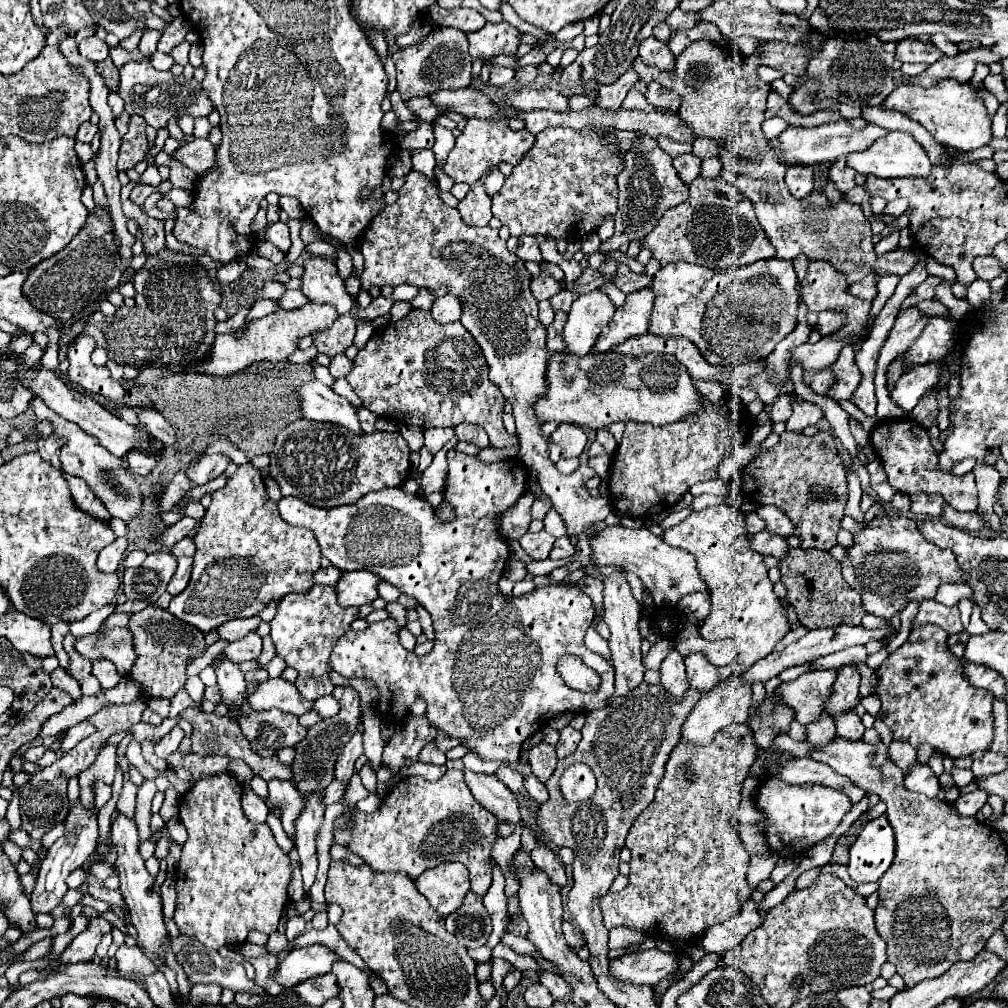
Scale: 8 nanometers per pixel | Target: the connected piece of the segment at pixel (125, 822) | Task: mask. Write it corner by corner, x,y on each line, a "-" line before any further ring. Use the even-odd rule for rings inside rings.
119,813
113,823
111,823
111,833
113,833
113,847
117,849
117,867
119,867
119,879
121,879
121,893
129,905
129,913
131,913
131,923
137,929
139,941
141,945
159,955
159,961
163,961
163,937
167,935
167,929
163,925
163,913
161,913
161,897
153,887
153,877
149,875
149,871
145,869
145,861
139,855
139,837
137,837
137,825
135,819
125,817
123,813

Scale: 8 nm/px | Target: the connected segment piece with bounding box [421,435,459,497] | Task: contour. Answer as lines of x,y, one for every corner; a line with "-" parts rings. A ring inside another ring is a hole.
455,435
441,451
435,453
433,463
423,471
423,477
421,477
421,493
425,497
429,493
433,493
433,491
443,491
443,487
445,487
445,475
447,475
447,457
445,457
445,453
454,448
458,442
459,440

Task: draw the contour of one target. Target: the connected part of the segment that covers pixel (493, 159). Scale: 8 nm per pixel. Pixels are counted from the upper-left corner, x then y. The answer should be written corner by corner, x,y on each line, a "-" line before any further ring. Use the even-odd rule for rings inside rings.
469,119
465,131
457,137
455,147
451,149
447,163
445,163
445,173
455,181
455,183
467,183
475,185
481,177
485,177
491,169
495,169
501,161
507,161
511,165
517,165
523,155
533,147
533,135
525,129
521,131
511,131
507,121
481,121
481,119

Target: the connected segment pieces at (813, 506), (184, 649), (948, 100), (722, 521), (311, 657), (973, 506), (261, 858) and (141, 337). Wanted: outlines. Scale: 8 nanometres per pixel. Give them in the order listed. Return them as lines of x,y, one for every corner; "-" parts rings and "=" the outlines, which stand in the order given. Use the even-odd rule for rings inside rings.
785,431
779,435
779,443
773,449
755,455
733,479
733,483
745,493
745,497
757,505
779,507
797,527
797,535
803,539
803,549
817,547
829,551
837,545
837,533
847,505
847,469
835,447
835,439
827,431
815,435
793,435
=
149,605
139,613
133,613
129,621
129,629
135,637
135,651
137,651
137,661
131,669
131,677
137,679
137,683
143,689
143,695
149,699
163,697
171,699
177,691
184,688
185,671
187,671
187,661
191,657
199,657
205,651
205,635
197,631
195,627
189,627
187,623
181,623
173,615
169,615
165,609
=
939,81
935,87
917,87
917,85
899,85
895,91
885,99
883,109
895,109
911,119
919,121
939,143
961,151
973,151
979,147
989,145
991,141
991,117
987,107
981,99
975,97
973,87
969,83
953,83
953,81
=
715,505
703,511
693,511
685,521
665,531
663,541
681,547
697,557
697,569
707,583
711,597
711,615
701,623
701,637
707,641
735,639
749,643
754,658
769,655
773,647
789,633
789,621
781,599
773,591
767,577
763,555
749,547
745,529
747,513
731,505
=
313,585
307,593
291,593
277,605
277,615
271,621
271,637
277,647
277,655
281,655
289,667
299,671
297,691
315,701
333,691
333,683
329,679
329,655
341,635
351,629
351,623
359,619
357,607
341,607
337,603
337,593
327,585
=
911,417
901,419
883,419
875,425
875,429
869,435
871,445
883,463
883,469
887,473
887,481
895,491
901,491
905,495
913,495
919,491
925,493
939,493
953,509
973,513
977,510
977,487
973,473
965,473
963,476
951,475
939,469
939,455
933,451
929,443
927,429
921,429
919,423
=
227,771
201,779
181,797
179,819
189,833
177,865
177,911
173,921
177,923
179,931
187,937
195,937
207,949
221,949
223,945
239,947
253,929
267,935
277,931
277,919
281,919
285,903
289,901
287,885
291,881
291,859
275,843
267,823
255,825
245,817
241,809
239,781
=
131,201
122,202
122,211
129,220
135,220
143,231
143,253
147,253
145,265
133,273
135,307
117,309
115,315
109,317
99,311
93,313
83,329
83,335
93,337
95,343
107,351
109,359
119,365
191,367
193,363
201,363
201,359
209,355
209,347
215,339
215,309
223,299
219,283
207,275
195,257
175,253
165,247
162,221
144,215
-
146,301
155,301
155,315

